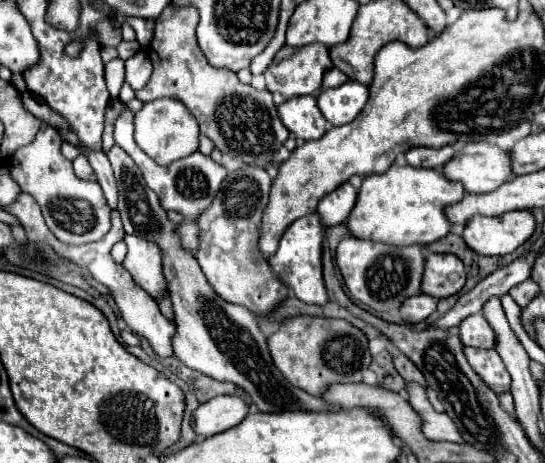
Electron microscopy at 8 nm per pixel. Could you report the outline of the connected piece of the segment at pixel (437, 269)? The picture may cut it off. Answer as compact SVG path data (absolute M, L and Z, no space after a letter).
M429 254L425 264L423 292L435 298L457 294L465 286L467 274L461 260L453 254Z

